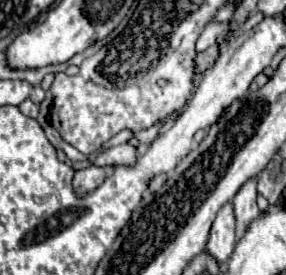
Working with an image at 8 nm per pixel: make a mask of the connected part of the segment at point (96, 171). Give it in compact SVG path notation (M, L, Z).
M90 165L86 169L76 171L74 175L74 191L78 195L86 195L88 191L96 189L108 175L112 175L116 169L116 165L106 165L106 167L98 167L98 165Z

